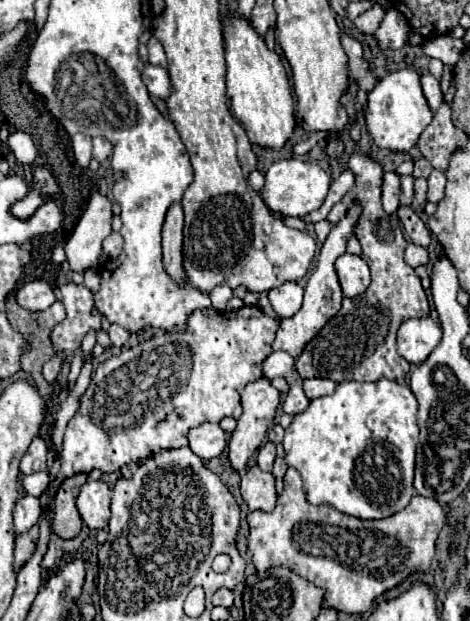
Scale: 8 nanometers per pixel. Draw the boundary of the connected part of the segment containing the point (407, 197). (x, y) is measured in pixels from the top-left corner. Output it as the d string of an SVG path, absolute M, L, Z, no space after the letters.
M413 176L401 178L401 206L411 206L413 202Z

